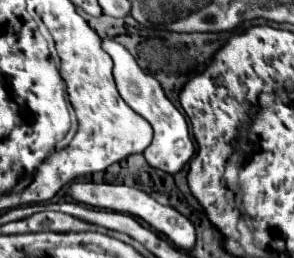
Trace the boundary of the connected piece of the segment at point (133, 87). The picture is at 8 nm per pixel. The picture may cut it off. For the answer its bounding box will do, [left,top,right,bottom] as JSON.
[102,38,196,176]

